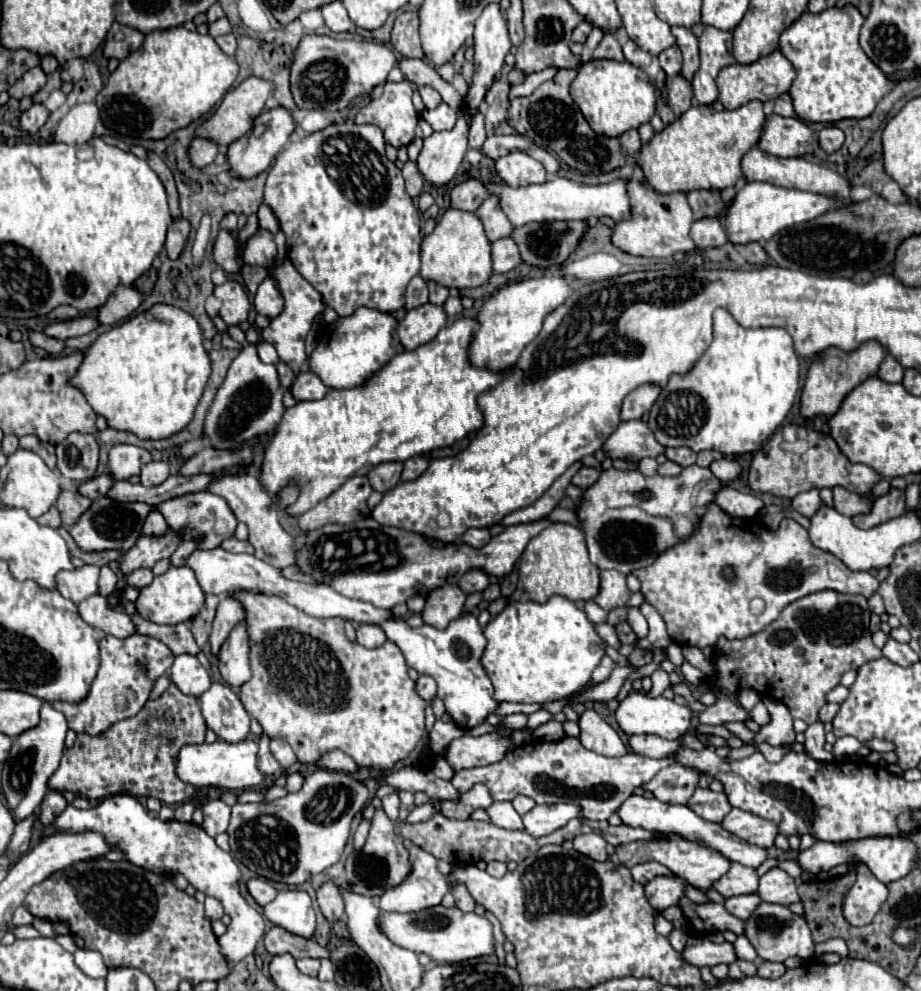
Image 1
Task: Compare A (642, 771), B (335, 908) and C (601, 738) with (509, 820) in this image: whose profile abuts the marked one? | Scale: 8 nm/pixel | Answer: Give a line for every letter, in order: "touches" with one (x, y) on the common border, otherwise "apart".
A: touches (502, 800)
B: apart
C: apart

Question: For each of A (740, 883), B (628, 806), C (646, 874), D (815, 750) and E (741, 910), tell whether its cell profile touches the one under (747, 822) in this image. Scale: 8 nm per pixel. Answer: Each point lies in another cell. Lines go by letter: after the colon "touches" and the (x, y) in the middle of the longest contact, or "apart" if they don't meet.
A: apart
B: touches (742, 838)
C: apart
D: apart
E: apart

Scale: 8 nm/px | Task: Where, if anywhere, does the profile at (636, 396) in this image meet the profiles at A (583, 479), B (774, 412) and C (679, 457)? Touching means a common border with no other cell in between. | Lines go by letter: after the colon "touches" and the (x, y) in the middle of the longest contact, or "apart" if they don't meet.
A: apart
B: touches (652, 403)
C: apart

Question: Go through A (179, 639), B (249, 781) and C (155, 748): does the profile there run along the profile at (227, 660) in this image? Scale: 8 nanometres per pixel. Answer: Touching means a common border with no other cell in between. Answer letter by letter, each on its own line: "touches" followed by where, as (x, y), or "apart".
A: apart
B: apart
C: apart

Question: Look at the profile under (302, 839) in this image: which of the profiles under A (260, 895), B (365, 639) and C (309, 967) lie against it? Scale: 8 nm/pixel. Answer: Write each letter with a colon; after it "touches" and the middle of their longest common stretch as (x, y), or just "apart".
A: touches (264, 878)
B: apart
C: apart

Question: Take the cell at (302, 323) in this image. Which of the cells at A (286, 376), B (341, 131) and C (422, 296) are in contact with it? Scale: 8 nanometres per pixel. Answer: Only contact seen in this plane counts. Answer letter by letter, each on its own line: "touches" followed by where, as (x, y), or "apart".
A: touches (288, 366)
B: touches (307, 281)
C: apart

